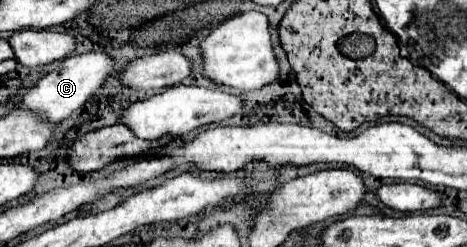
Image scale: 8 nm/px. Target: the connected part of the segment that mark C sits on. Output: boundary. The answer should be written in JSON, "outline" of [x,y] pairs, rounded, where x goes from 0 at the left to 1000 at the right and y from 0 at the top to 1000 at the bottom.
{"outline":[[[216,202],[139,235],[135,251],[126,251],[126,267],[118,283],[109,283],[96,316],[88,316],[75,340],[75,356],[66,356],[49,389],[45,437],[96,453],[109,494],[131,494],[143,470],[152,470],[165,437],[173,437],[212,356],[221,356],[221,340],[233,324],[233,308],[246,308],[251,291],[255,291],[255,275],[246,275],[246,235]]]}

